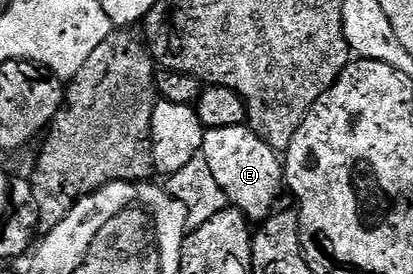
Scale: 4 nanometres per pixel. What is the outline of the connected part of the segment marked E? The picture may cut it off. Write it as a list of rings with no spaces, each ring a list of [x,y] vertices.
[[[243,124],[238,127],[218,127],[207,130],[204,134],[202,155],[206,159],[206,163],[210,163],[210,175],[214,175],[214,180],[228,197],[228,205],[233,209],[239,209],[249,222],[263,223],[267,217],[271,217],[273,213],[277,212],[276,200],[279,199],[280,192],[285,192],[286,189],[285,162],[282,160],[281,154],[277,150],[271,149],[251,127]]]

